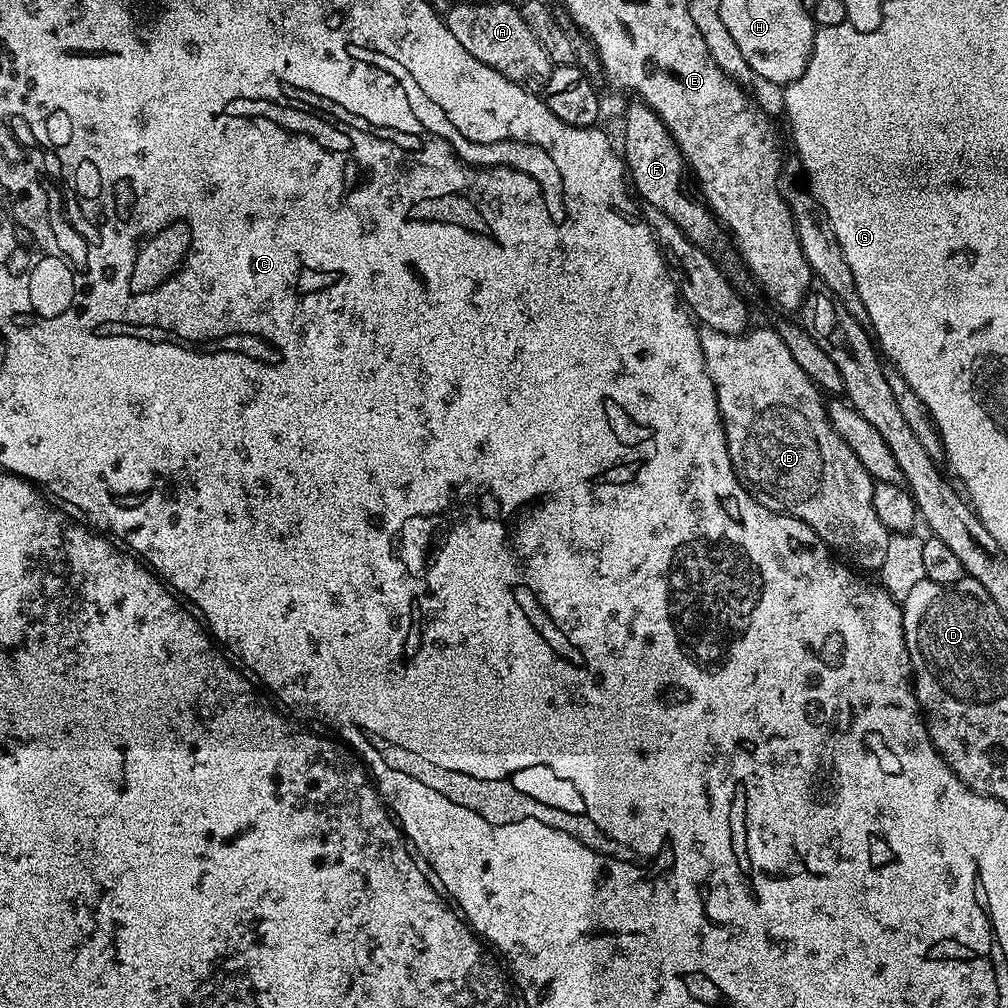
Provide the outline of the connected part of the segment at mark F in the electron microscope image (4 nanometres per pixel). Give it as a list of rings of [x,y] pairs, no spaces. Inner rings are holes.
[[[639,98],[631,102],[633,104],[624,112],[622,159],[635,195],[645,205],[662,210],[662,213],[682,230],[690,242],[696,243],[709,254],[717,254],[716,252],[723,250],[724,240],[726,244],[724,225],[717,220],[711,208],[699,195],[691,196],[688,192],[680,192],[680,187],[684,184],[684,172],[686,176],[684,155],[680,153],[680,148],[674,142],[670,130],[664,125],[662,118],[658,118],[656,111]]]

